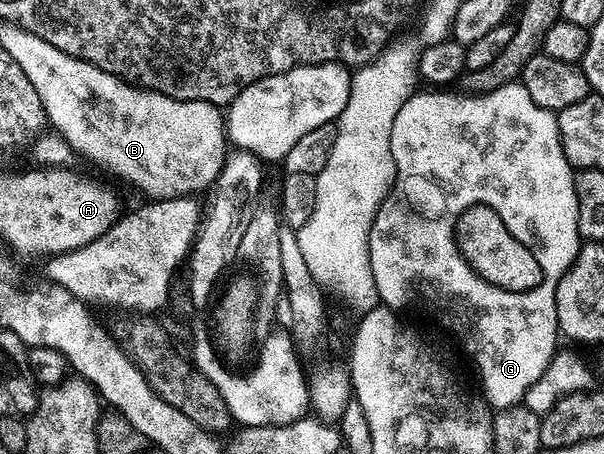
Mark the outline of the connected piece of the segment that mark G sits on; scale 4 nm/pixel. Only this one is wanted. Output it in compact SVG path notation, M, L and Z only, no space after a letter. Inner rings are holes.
M521 81L509 82L500 88L496 88L487 94L442 94L446 92L434 92L438 94L422 94L415 92L396 112L396 120L392 120L392 160L396 164L396 176L394 186L390 189L388 197L382 201L376 212L376 220L370 229L370 263L372 264L372 276L376 280L376 288L381 305L391 308L402 308L405 302L414 302L418 297L427 298L438 310L443 310L442 322L455 334L462 338L462 346L470 353L472 361L478 365L478 374L482 377L482 390L487 403L495 411L503 410L508 406L515 406L525 399L528 388L540 378L544 368L554 359L556 347L554 344L560 339L558 317L556 316L556 288L564 276L564 272L570 267L572 260L578 255L580 239L578 237L578 205L576 204L576 188L574 187L575 167L566 159L566 153L562 147L562 137L558 131L558 116L555 111L548 108L540 108L532 96L528 96L528 88L524 88ZM469 206L490 206L498 213L500 220L504 220L504 228L536 256L536 264L540 264L542 279L536 288L524 292L505 293L495 287L486 285L483 278L478 277L475 270L466 263L459 246L454 242L454 225L460 216L460 212Z

